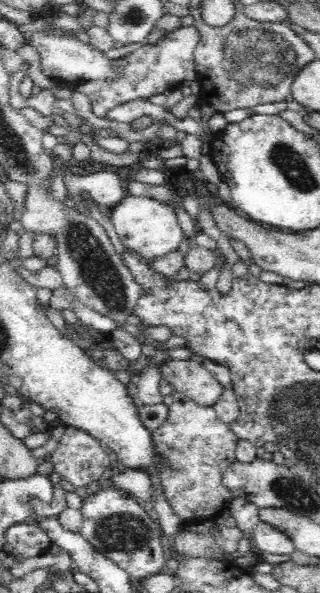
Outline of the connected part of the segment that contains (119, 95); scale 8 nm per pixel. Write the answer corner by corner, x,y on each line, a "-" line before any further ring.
182,26
157,44
142,46
118,60
113,60
114,76
112,78
80,82
74,90
86,94
91,99
92,111
100,118
122,104
134,100
149,100
156,94
170,91
172,86
178,86
178,82
182,84
184,81
197,81
193,53
198,42
200,42
200,32
194,26

